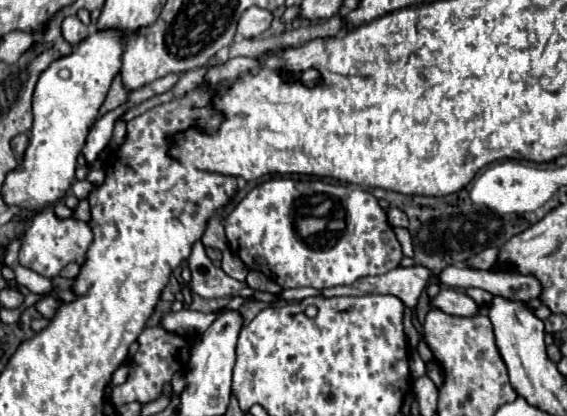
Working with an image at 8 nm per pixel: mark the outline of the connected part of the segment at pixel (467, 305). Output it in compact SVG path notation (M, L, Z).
M441 289L439 295L431 299L431 307L443 309L443 313L457 315L457 317L469 317L479 313L479 305L471 297L455 289Z

